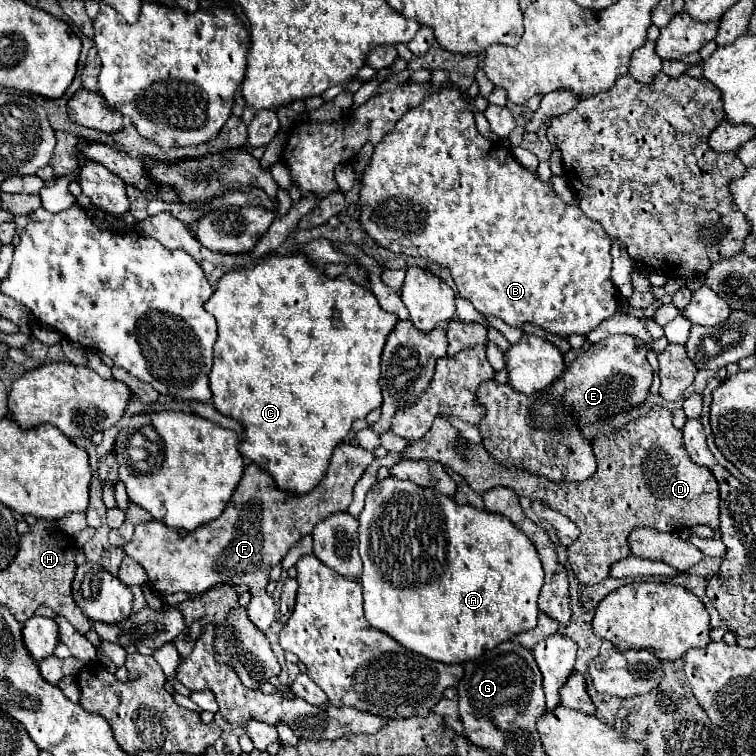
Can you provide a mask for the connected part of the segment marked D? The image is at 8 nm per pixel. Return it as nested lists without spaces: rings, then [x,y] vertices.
[[[652,406],[644,416],[616,432],[598,434],[592,440],[598,466],[584,482],[556,482],[524,468],[504,468],[482,444],[468,444],[466,460],[462,460],[456,448],[452,448],[456,440],[462,440],[458,430],[446,418],[436,418],[424,440],[404,448],[400,460],[436,460],[462,474],[478,494],[484,494],[496,484],[504,484],[518,492],[518,496],[542,500],[568,516],[580,528],[580,536],[568,546],[568,560],[580,584],[598,584],[606,580],[614,562],[632,556],[628,536],[634,528],[644,526],[658,532],[682,532],[696,524],[718,528],[720,522],[718,482],[710,468],[690,460],[682,444],[682,432],[672,424],[672,414],[664,406]]]

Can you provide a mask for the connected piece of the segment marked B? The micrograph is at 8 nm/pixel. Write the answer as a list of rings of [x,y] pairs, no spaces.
[[[444,90],[436,96],[430,96],[424,100],[418,108],[408,110],[396,126],[382,138],[380,144],[376,144],[372,160],[362,176],[362,190],[360,190],[360,224],[362,228],[384,248],[390,248],[392,252],[406,254],[406,256],[422,256],[426,260],[434,260],[440,266],[450,268],[452,278],[458,286],[458,292],[462,298],[468,298],[478,312],[482,314],[494,314],[502,318],[510,326],[520,326],[524,322],[536,324],[548,332],[568,336],[568,334],[584,334],[588,336],[604,318],[612,316],[618,308],[620,294],[616,292],[616,286],[610,280],[612,270],[612,258],[610,258],[610,238],[604,232],[604,228],[590,220],[578,206],[570,206],[560,200],[560,196],[554,192],[552,182],[542,182],[536,174],[536,170],[528,170],[520,166],[508,152],[508,148],[494,144],[486,140],[482,134],[478,134],[474,124],[474,108],[470,104],[464,104],[458,90]]]

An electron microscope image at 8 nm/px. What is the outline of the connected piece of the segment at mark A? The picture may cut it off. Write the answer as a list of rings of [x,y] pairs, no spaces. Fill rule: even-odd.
[[[387,477],[377,482],[374,488],[366,494],[366,506],[360,512],[360,558],[364,562],[364,570],[360,576],[360,584],[364,588],[364,612],[368,622],[404,644],[408,650],[414,650],[430,660],[436,662],[448,662],[448,664],[462,664],[466,660],[472,660],[480,656],[484,650],[494,648],[496,644],[502,644],[510,640],[512,636],[532,630],[536,626],[538,618],[538,594],[544,584],[544,572],[542,564],[538,560],[538,552],[534,550],[532,542],[512,524],[508,518],[500,514],[492,514],[486,510],[478,510],[470,504],[456,504],[450,496],[444,496],[432,488],[416,488],[409,480],[400,480],[394,477]]]

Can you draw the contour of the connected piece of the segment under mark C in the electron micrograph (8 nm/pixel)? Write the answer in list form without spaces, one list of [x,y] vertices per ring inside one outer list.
[[[288,254],[288,256],[268,256],[262,262],[258,262],[252,268],[240,268],[226,272],[218,284],[210,300],[204,304],[206,312],[210,312],[218,322],[218,340],[214,344],[214,366],[210,372],[210,390],[212,390],[212,404],[214,408],[238,422],[244,424],[246,432],[240,444],[240,452],[248,456],[252,462],[256,462],[264,472],[268,472],[276,482],[278,488],[288,492],[310,492],[324,476],[326,468],[332,458],[332,450],[336,444],[340,444],[346,434],[350,432],[354,420],[364,420],[374,408],[382,404],[382,390],[378,384],[380,378],[380,356],[382,348],[386,344],[388,334],[398,322],[398,316],[394,312],[384,312],[376,300],[376,296],[354,284],[348,278],[328,278],[320,268],[316,268],[306,254]]]

